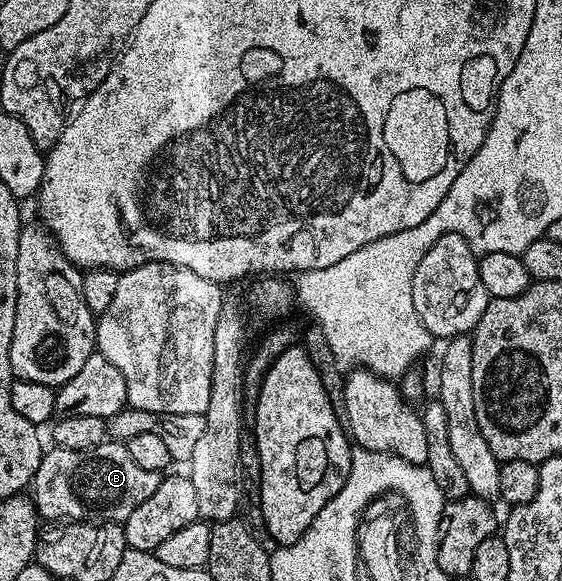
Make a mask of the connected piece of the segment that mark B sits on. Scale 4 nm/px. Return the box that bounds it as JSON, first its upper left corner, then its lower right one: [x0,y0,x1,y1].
[30,442,161,522]

